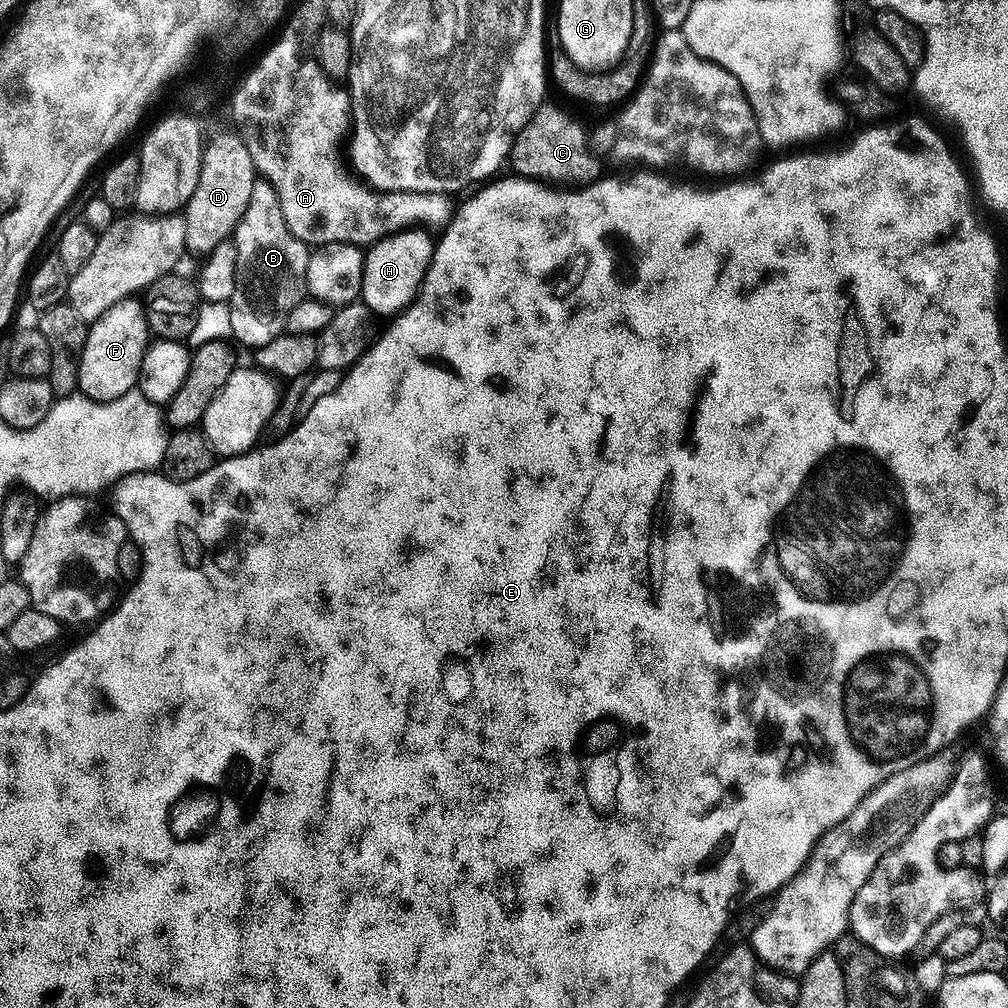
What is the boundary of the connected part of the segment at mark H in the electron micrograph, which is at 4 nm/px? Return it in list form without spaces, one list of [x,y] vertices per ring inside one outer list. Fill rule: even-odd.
[[[417,227],[409,228],[378,241],[363,253],[364,269],[360,295],[363,304],[377,317],[395,317],[411,306],[412,301],[416,299],[432,261],[434,240],[428,236],[431,235],[427,231]]]

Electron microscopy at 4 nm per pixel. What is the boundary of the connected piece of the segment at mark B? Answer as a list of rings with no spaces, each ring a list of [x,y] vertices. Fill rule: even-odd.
[[[262,179],[255,181],[249,205],[246,206],[245,213],[235,228],[234,241],[237,248],[236,281],[233,296],[227,301],[230,310],[231,339],[237,345],[245,344],[249,350],[255,350],[278,338],[286,329],[286,318],[290,310],[294,310],[298,302],[305,300],[310,248],[298,238],[294,238],[294,234],[290,234],[286,218],[282,218],[282,206],[278,206],[278,194],[274,194],[272,187]]]

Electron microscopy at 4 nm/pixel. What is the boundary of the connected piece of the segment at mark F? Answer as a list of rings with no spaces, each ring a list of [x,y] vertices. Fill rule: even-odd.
[[[129,298],[110,306],[102,318],[91,321],[78,366],[76,387],[79,395],[89,396],[98,402],[110,402],[133,391],[140,383],[142,358],[149,343],[150,333],[144,305],[139,299]]]

